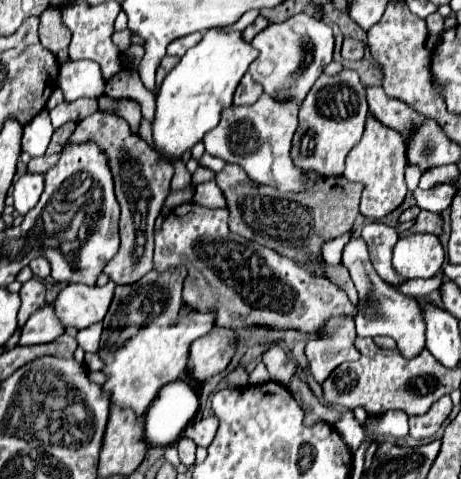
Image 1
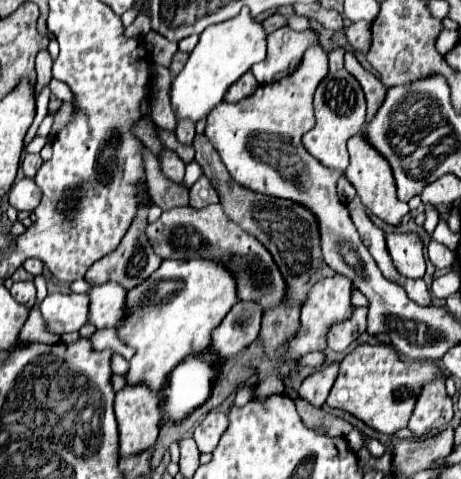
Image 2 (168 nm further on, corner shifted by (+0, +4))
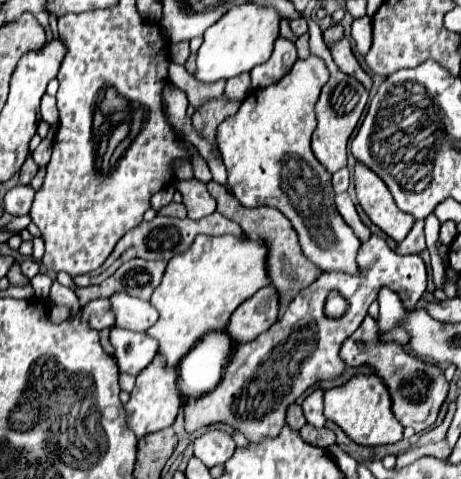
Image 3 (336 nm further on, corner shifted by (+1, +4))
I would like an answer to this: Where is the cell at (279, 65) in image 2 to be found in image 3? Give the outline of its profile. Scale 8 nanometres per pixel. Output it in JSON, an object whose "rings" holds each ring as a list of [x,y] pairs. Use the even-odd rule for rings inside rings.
{"rings":[[[277,38],[271,58],[265,64],[251,70],[251,86],[259,90],[267,88],[269,84],[275,84],[277,80],[281,80],[281,76],[285,76],[293,68],[295,62],[297,62],[295,44],[285,38]]]}

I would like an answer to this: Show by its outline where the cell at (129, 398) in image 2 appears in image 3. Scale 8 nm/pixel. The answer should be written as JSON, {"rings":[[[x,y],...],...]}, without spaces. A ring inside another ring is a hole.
{"rings":[[[155,356],[155,360],[137,376],[137,384],[131,392],[129,402],[125,404],[125,410],[129,414],[129,428],[135,432],[137,438],[163,430],[175,422],[175,416],[181,408],[181,394],[177,388],[177,370],[169,368],[161,356]]]}

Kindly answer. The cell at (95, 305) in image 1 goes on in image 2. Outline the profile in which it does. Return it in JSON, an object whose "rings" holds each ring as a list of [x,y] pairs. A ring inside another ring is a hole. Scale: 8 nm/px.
{"rings":[[[98,284],[88,290],[88,324],[96,328],[116,328],[124,316],[126,290],[120,284]]]}

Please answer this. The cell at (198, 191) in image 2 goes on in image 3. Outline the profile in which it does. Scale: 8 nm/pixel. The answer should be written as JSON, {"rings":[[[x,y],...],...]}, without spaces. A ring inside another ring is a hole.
{"rings":[[[193,178],[185,182],[175,182],[175,190],[181,192],[183,204],[187,208],[187,216],[191,220],[201,220],[215,212],[215,200],[207,192],[207,186],[201,184],[199,180]]]}

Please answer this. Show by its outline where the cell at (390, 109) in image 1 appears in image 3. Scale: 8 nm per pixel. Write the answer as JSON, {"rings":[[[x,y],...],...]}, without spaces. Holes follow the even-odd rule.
{"rings":[[[341,38],[341,40],[333,42],[333,44],[327,44],[327,48],[329,48],[331,56],[333,56],[333,62],[339,66],[341,72],[345,72],[345,74],[357,78],[367,90],[371,88],[373,80],[371,80],[371,76],[359,66],[357,58],[355,58],[353,52],[351,52],[351,44],[349,44],[347,38]]]}

